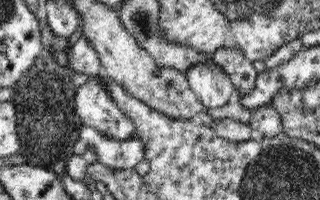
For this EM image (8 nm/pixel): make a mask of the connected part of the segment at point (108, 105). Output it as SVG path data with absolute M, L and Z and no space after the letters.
M96 81L78 84L75 109L84 125L98 130L107 138L126 140L133 135L132 121L120 112L106 89Z

